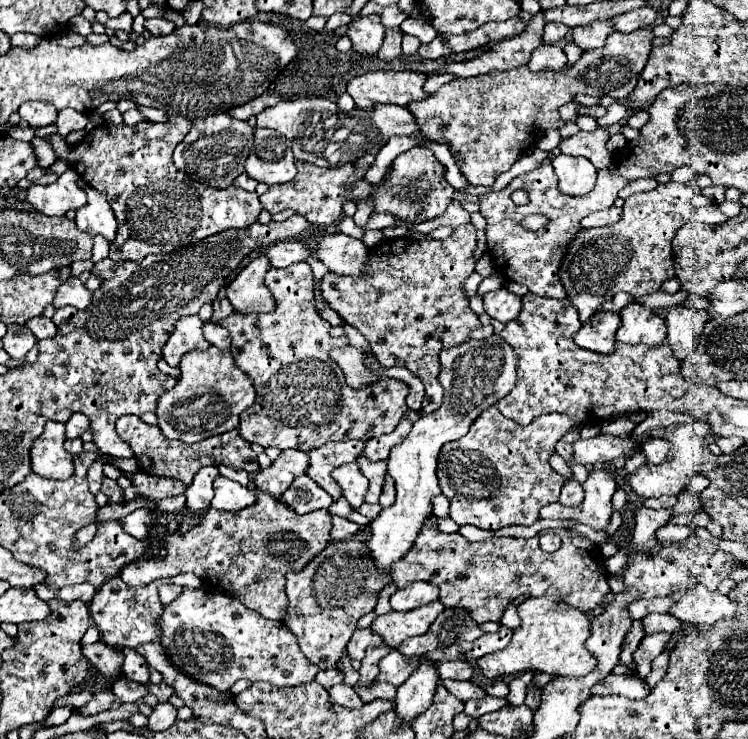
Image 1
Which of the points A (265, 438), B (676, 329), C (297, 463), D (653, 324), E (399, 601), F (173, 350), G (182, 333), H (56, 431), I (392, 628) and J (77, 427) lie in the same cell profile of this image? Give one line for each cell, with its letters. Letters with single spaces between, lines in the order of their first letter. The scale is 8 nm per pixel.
A
B
C
D
E
F G
H
I
J

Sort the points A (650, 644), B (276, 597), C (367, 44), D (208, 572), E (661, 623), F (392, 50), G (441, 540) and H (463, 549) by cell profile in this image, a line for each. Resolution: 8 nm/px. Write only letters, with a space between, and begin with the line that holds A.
A
B D
C
E
F
G H

